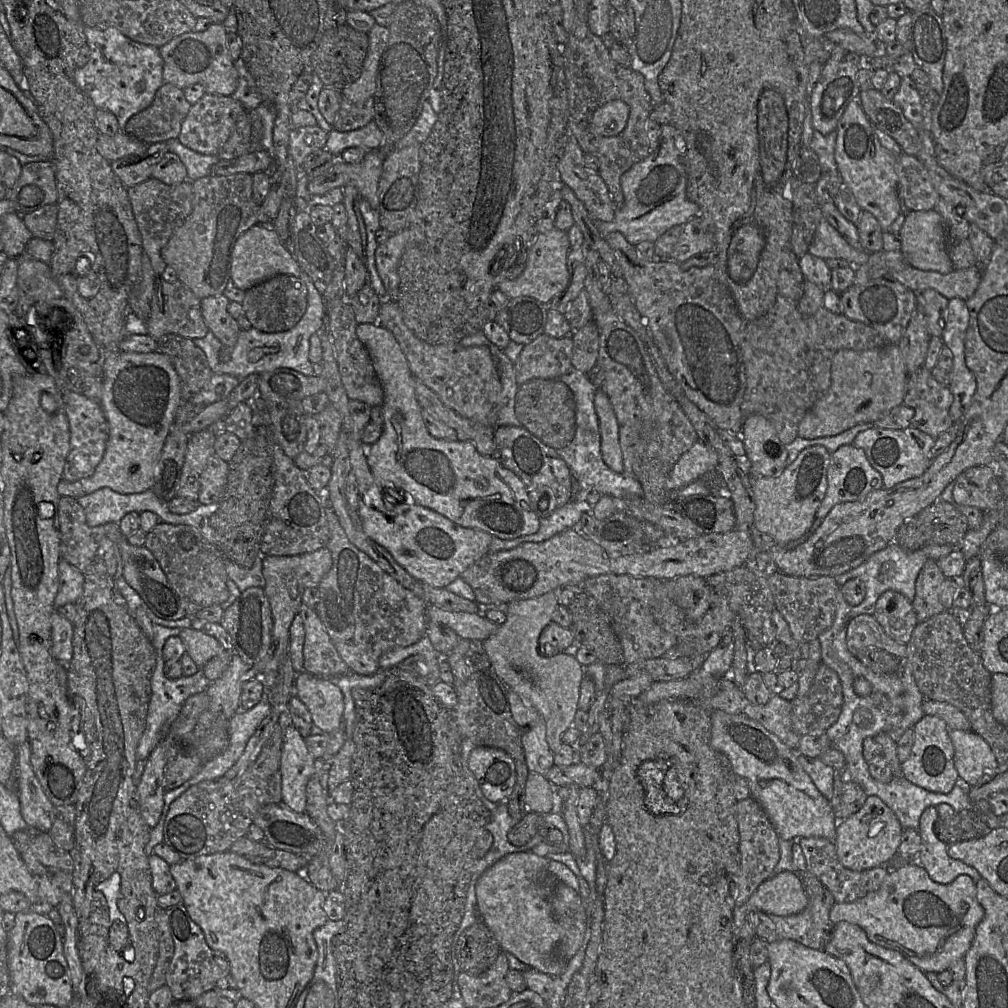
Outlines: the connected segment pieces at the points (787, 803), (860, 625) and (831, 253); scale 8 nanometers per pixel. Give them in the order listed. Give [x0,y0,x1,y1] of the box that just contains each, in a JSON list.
[[710,710,838,841],[847,614,907,659],[808,218,870,267]]

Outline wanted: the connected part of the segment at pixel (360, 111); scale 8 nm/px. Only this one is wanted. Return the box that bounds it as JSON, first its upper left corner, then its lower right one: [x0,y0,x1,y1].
[333,23,389,132]

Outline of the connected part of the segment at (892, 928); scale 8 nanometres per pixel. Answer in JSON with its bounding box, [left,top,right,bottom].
[829,862,984,973]

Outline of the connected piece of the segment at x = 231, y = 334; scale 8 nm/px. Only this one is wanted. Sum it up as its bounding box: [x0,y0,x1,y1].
[201,295,240,362]

